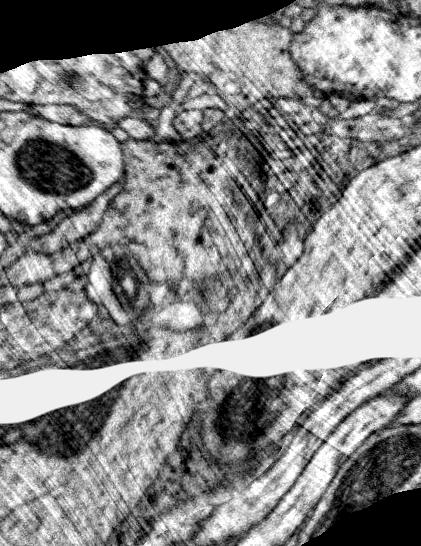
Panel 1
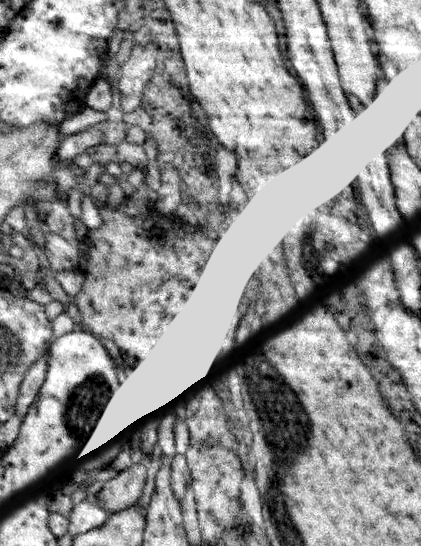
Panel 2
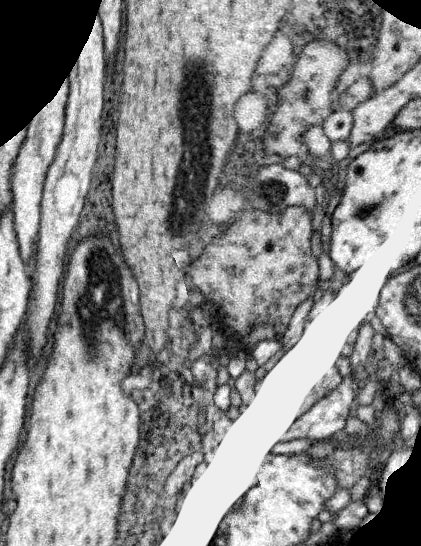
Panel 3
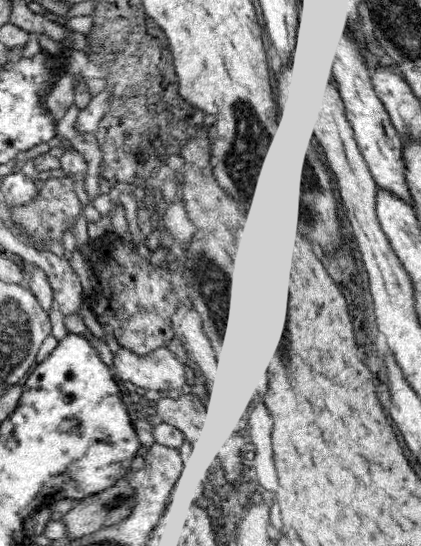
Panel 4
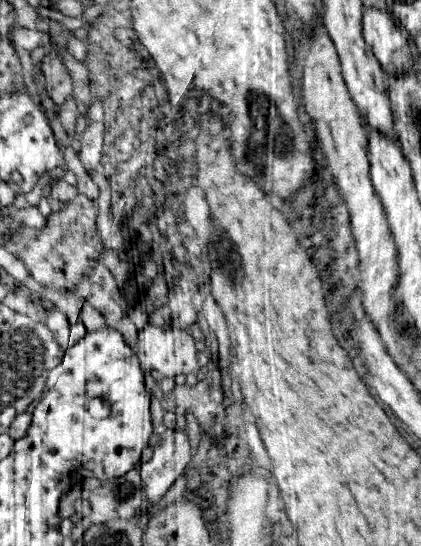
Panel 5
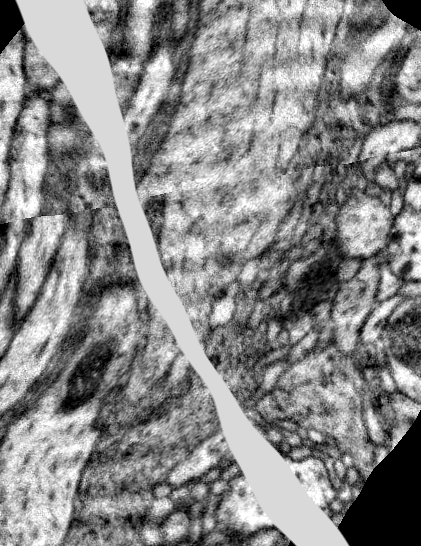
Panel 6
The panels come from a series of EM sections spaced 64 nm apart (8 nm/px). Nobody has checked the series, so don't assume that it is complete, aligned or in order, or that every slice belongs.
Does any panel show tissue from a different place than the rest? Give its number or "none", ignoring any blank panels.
none

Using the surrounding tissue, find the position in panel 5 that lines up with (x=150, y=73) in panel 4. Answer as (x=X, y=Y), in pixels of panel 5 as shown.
(x=145, y=99)

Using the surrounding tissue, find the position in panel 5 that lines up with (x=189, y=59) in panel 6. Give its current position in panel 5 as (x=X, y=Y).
(x=377, y=405)

